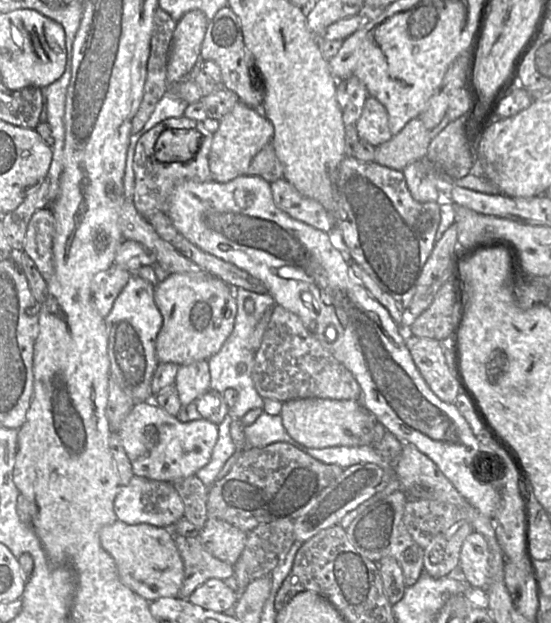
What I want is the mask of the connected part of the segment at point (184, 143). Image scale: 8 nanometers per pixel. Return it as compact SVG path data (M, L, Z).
M167 129L160 134L155 146L155 158L162 163L186 162L199 148L200 135L194 129Z

